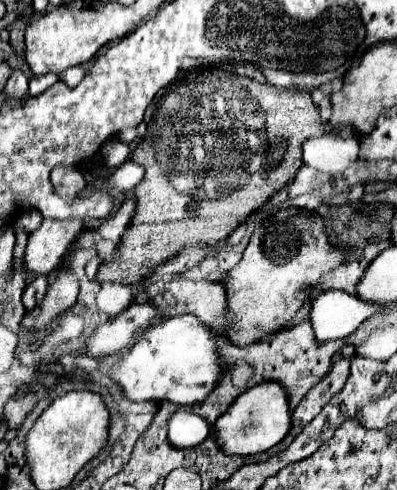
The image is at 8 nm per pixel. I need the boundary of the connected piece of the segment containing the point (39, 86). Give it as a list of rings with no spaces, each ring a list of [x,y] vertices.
[[[41,75],[41,77],[35,77],[31,83],[29,83],[29,97],[37,97],[41,95],[47,87],[51,87],[55,81],[59,79],[59,75]]]

